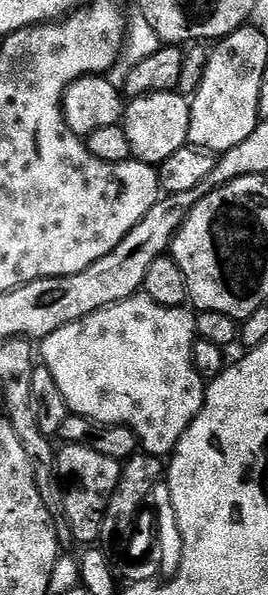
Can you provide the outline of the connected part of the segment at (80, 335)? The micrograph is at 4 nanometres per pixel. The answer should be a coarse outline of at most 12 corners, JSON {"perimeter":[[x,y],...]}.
{"perimeter":[[139,293],[47,335],[71,413],[169,457],[206,400],[195,312]]}

